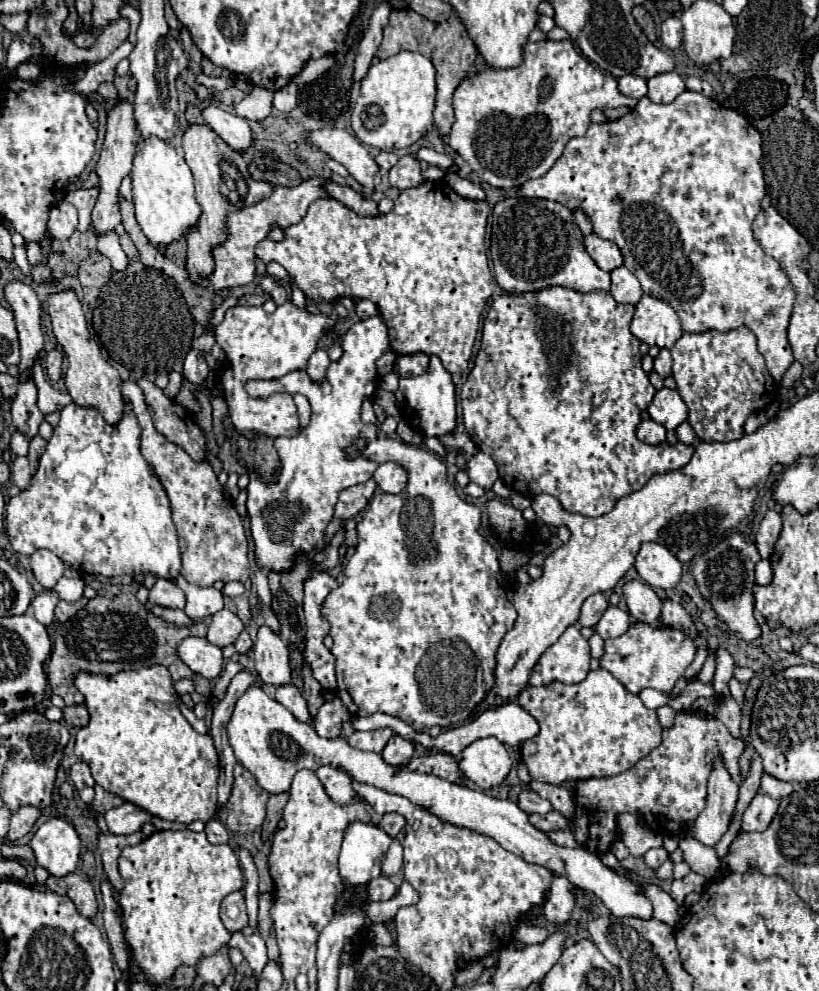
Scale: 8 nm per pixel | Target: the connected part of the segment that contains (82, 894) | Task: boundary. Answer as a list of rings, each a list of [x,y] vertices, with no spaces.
[[[69,874],[69,876],[63,876],[63,878],[57,878],[57,876],[49,876],[45,886],[51,890],[51,892],[57,892],[57,894],[65,894],[73,900],[77,912],[85,918],[93,918],[97,914],[97,898],[95,898],[95,890],[91,886],[91,882],[81,876],[81,874]]]

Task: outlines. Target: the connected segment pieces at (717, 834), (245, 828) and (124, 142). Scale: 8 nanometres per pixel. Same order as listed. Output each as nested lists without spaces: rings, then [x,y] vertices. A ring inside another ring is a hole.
[[[717,760],[713,764],[713,772],[709,776],[709,796],[705,810],[697,816],[691,836],[705,846],[715,846],[719,838],[727,832],[735,802],[737,802],[739,786],[733,784],[729,772],[725,772],[723,764]]]
[[[241,764],[233,770],[235,782],[227,802],[227,828],[239,834],[253,834],[265,820],[265,804],[269,794],[255,782],[253,774]]]
[[[127,102],[115,104],[107,116],[107,134],[101,148],[101,158],[97,162],[97,176],[99,176],[99,198],[93,208],[93,232],[95,236],[103,236],[115,230],[121,230],[121,212],[119,212],[119,186],[121,180],[131,172],[131,160],[135,152],[137,122],[133,118],[133,106]]]

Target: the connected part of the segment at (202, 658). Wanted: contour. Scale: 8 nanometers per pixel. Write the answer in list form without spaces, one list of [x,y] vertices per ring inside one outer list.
[[[185,638],[179,648],[179,658],[195,672],[201,674],[203,678],[217,678],[223,672],[223,652],[219,646],[209,644],[207,638]]]

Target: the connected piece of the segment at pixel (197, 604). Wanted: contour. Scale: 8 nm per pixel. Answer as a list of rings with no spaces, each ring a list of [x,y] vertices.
[[[181,575],[177,577],[177,586],[185,592],[185,598],[187,598],[183,612],[193,622],[201,622],[207,616],[223,610],[223,594],[217,588],[213,588],[213,586],[209,586],[209,588],[193,586]]]

